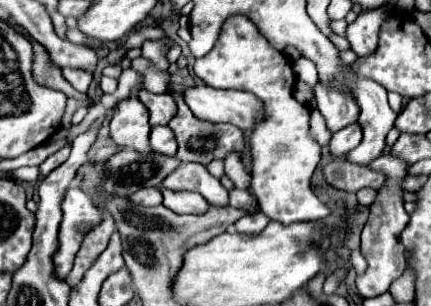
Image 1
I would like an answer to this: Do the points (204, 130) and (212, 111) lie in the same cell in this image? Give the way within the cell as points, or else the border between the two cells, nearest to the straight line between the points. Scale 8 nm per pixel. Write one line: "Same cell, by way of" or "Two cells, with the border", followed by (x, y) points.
Two cells, with the border (190, 111), (196, 117), (198, 117), (198, 119), (211, 121), (212, 123), (231, 123), (232, 125), (235, 125), (235, 128), (240, 128), (243, 130)

